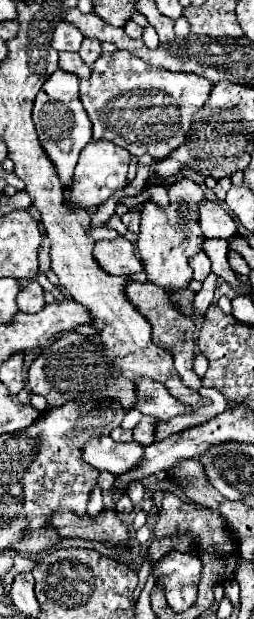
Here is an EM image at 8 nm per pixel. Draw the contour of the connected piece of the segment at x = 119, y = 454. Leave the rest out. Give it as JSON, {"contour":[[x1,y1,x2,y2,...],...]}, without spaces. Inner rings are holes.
{"contour":[[91,437,81,449,81,457,99,471,121,475,141,463,143,451,145,447,135,441,117,443,111,437]]}

